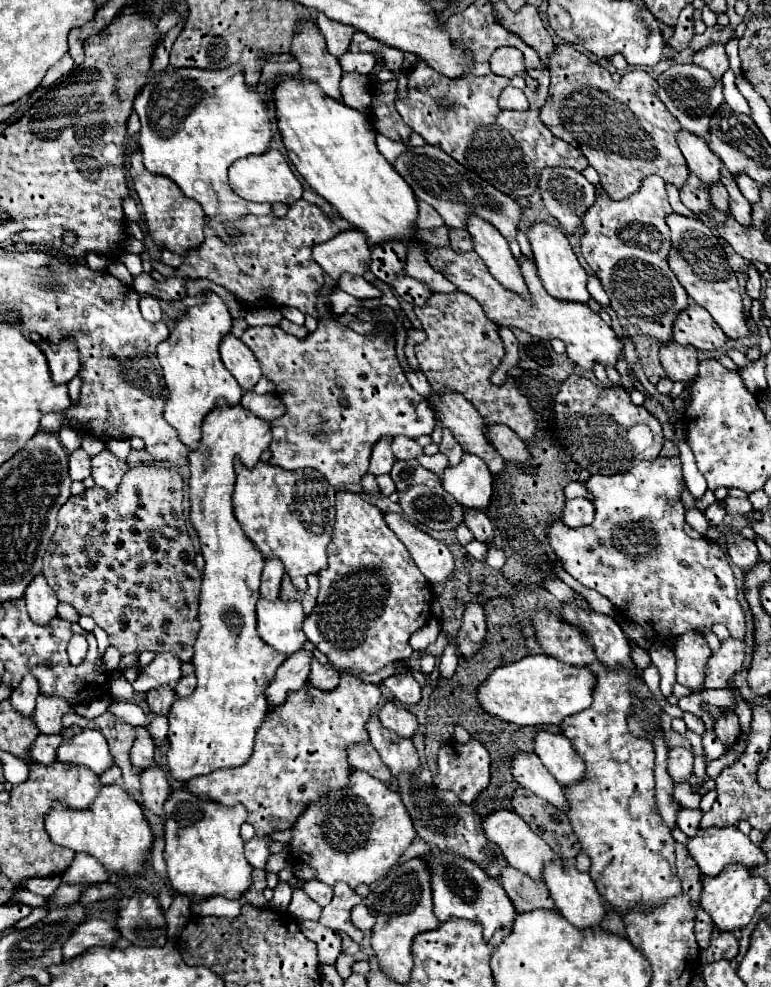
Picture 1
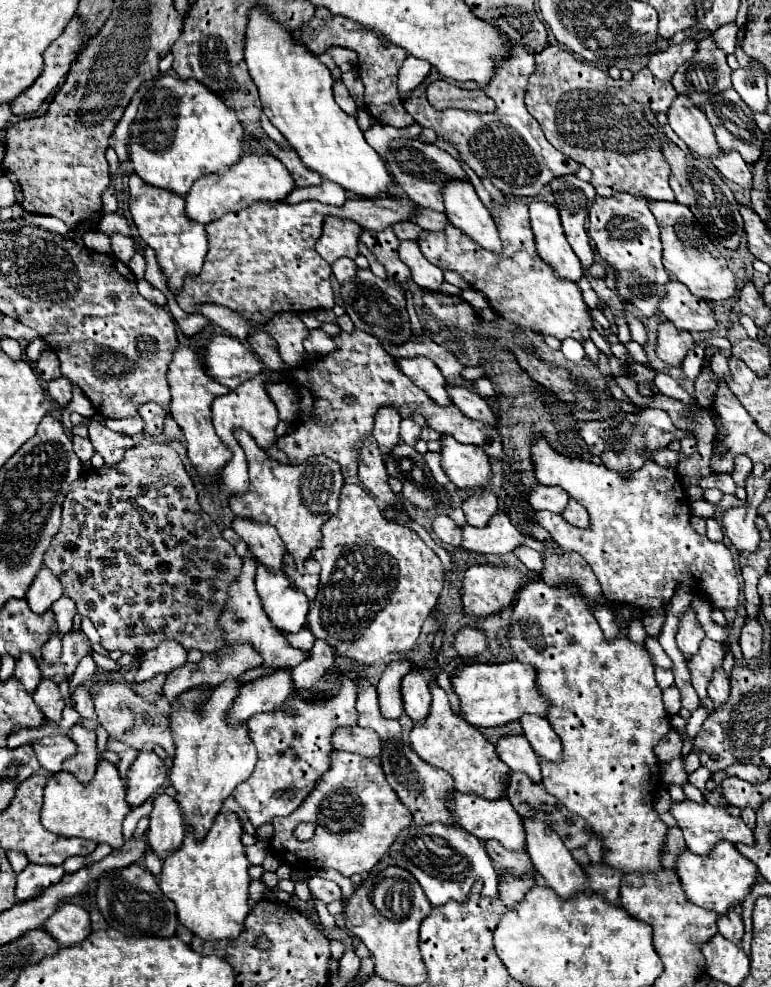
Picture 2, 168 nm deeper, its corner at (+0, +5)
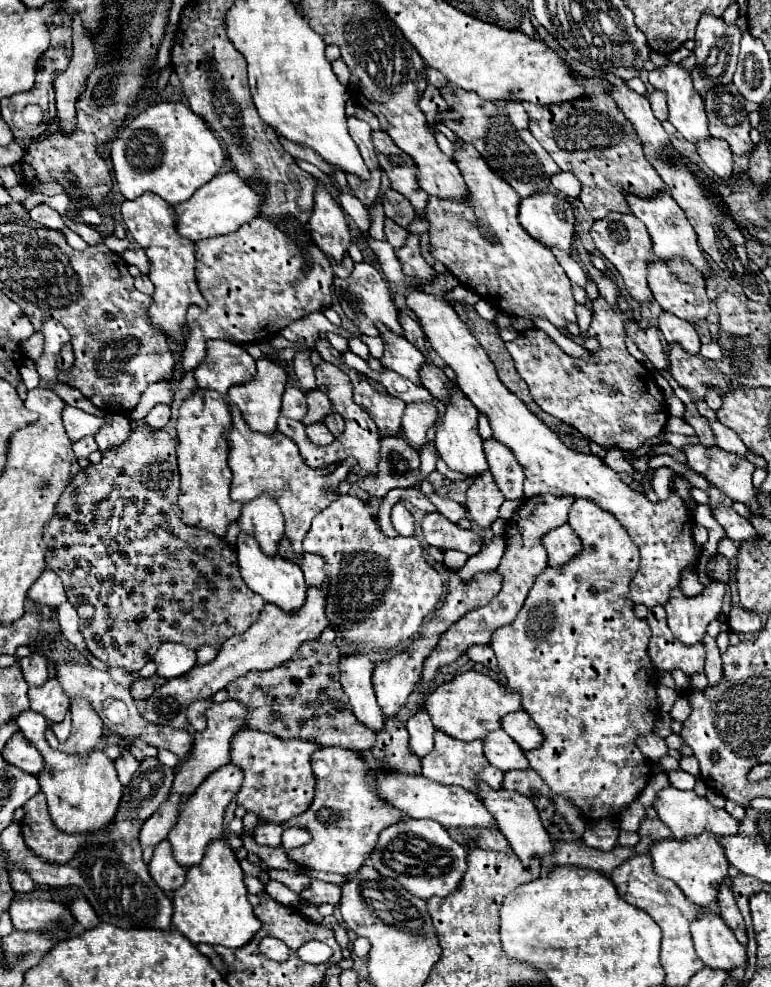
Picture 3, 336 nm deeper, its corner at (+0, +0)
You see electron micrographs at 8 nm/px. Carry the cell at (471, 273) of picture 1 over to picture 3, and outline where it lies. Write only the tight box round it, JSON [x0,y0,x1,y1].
[426,137,576,329]

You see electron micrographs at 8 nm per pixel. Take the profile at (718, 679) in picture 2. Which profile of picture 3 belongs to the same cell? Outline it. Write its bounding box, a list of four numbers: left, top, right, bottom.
[702,637,722,685]

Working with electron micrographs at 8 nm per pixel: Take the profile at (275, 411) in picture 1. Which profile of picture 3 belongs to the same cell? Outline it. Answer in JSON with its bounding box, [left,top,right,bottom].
[282,387,306,421]

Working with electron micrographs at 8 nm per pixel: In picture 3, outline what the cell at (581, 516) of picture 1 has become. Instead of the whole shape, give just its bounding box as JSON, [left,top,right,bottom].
[492,498,660,819]

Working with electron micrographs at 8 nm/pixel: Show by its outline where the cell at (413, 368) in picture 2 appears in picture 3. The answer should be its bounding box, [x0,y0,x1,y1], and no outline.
[376,323,426,385]

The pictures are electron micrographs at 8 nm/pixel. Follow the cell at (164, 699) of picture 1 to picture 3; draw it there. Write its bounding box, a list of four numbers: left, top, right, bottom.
[132,675,166,699]

